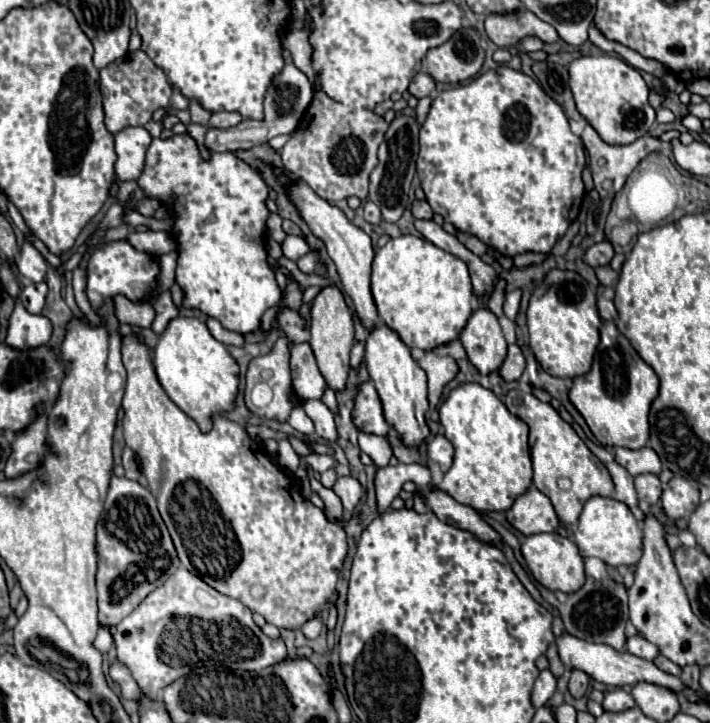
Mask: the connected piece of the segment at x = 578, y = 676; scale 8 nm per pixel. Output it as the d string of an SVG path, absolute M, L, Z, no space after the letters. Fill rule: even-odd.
M572 670L572 678L568 682L568 690L570 690L570 694L574 698L582 698L586 694L586 690L588 690L588 684L590 684L590 678L584 672Z

